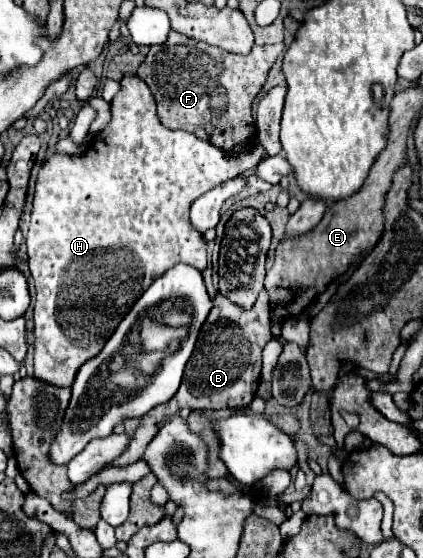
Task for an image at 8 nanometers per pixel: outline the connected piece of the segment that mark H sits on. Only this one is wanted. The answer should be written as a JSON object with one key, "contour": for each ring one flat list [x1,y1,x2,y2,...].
{"contour":[[125,75,121,79,121,89,119,93,113,97,111,101,111,111,113,111,113,119,111,123,99,133,99,141,93,141,83,155,51,155,43,167,39,169,39,177,35,183,35,197,33,197,33,211,31,211,31,223,29,223,29,233,27,233,27,253,29,253,29,269,31,275,35,279,35,307,34,307,34,377,41,381,49,381,51,385,61,385,61,387,71,387,77,369,83,365,83,361,95,357,103,345,107,343,107,339,113,335,113,331,117,329,117,325,121,323,121,319,129,313,129,309,135,305,135,301,147,291,147,287,161,277,167,269,171,269,177,263,187,263,193,265,195,269,203,271,207,267,207,243,203,239,201,233,197,233,191,225,189,225,189,207,195,199,199,199,201,195,205,195,207,191,215,189,217,185,223,185,225,181,237,177,239,173,245,173,249,169,253,169,263,157,265,157,265,149,263,145,253,139,253,143,249,145,237,145,233,151,221,151,215,145,211,145,209,141,199,139,197,135,189,133,189,131,169,131,167,127,163,127,157,119,155,113,155,97,151,95,151,89,145,85,145,81,141,81,135,75]]}

